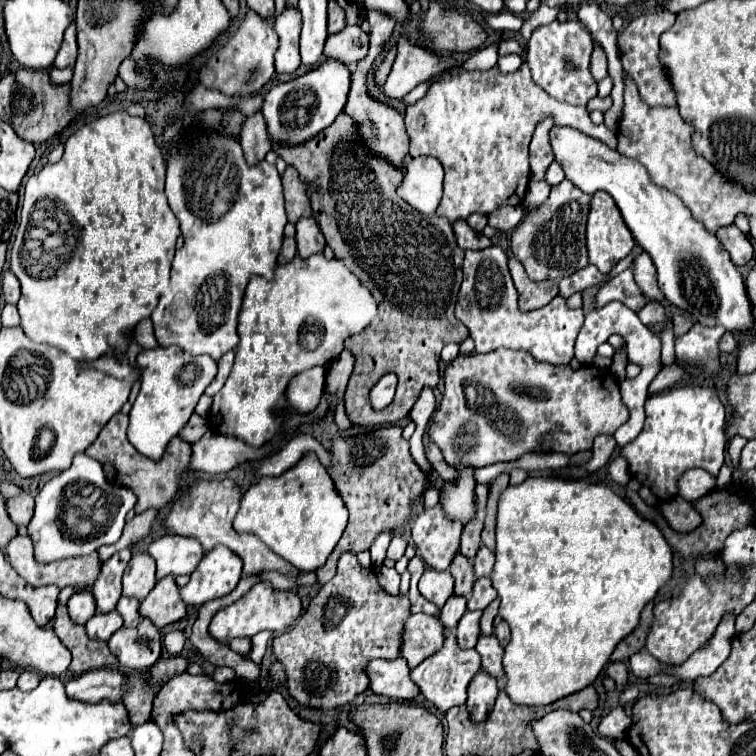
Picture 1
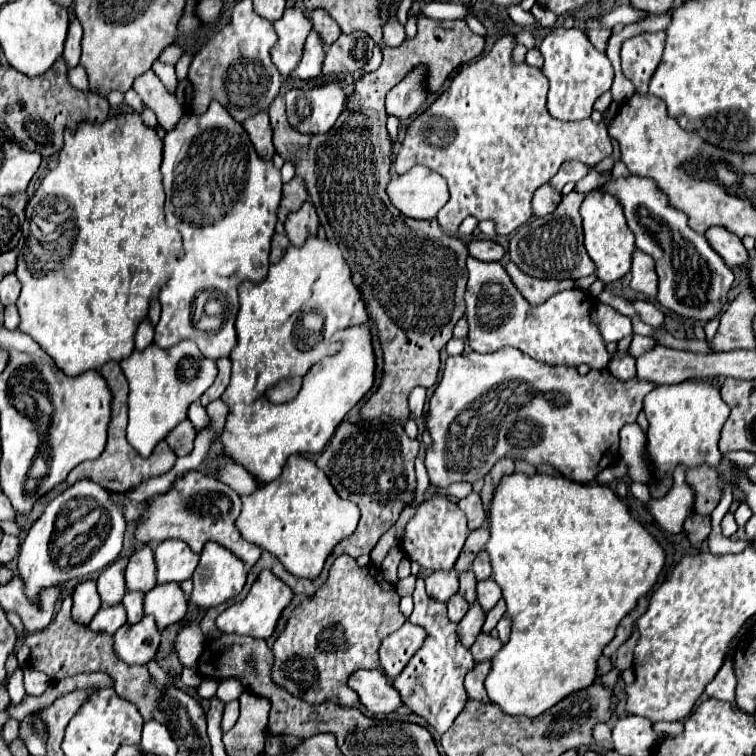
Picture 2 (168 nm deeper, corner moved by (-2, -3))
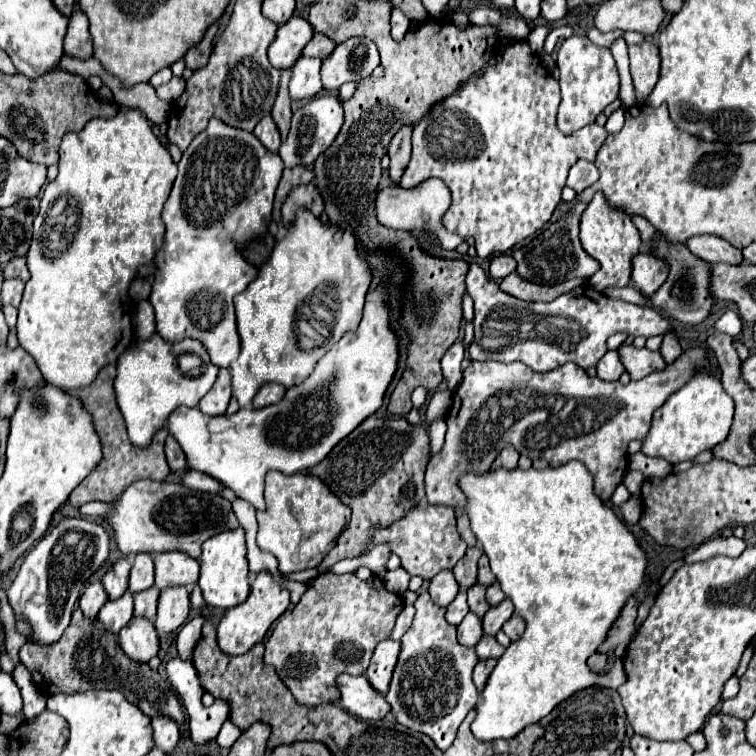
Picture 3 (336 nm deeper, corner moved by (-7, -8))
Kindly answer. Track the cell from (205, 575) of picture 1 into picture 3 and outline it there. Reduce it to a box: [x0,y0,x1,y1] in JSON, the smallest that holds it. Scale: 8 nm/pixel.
[197,528,249,608]

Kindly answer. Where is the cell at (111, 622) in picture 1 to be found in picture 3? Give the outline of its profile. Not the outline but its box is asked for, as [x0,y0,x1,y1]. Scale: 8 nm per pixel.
[97,590,133,634]

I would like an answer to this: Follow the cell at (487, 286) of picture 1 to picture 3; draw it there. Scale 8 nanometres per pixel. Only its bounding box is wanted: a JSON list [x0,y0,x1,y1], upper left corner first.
[465,264,673,372]

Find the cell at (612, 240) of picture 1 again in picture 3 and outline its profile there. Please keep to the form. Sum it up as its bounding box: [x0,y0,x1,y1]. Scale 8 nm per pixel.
[581,192,641,292]

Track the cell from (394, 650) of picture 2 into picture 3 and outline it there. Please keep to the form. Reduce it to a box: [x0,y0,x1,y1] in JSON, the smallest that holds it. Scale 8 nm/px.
[365,640,401,694]

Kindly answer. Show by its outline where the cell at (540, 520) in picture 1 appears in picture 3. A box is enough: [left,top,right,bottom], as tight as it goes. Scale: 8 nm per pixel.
[459,462,647,742]

